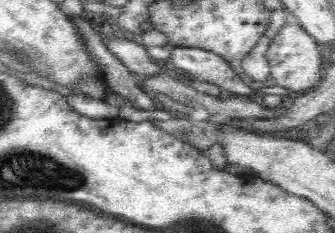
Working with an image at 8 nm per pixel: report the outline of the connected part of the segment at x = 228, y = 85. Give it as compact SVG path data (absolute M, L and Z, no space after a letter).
M172 46L170 60L178 70L190 74L190 78L208 81L222 90L225 95L244 97L252 94L234 69L222 57L202 49Z

